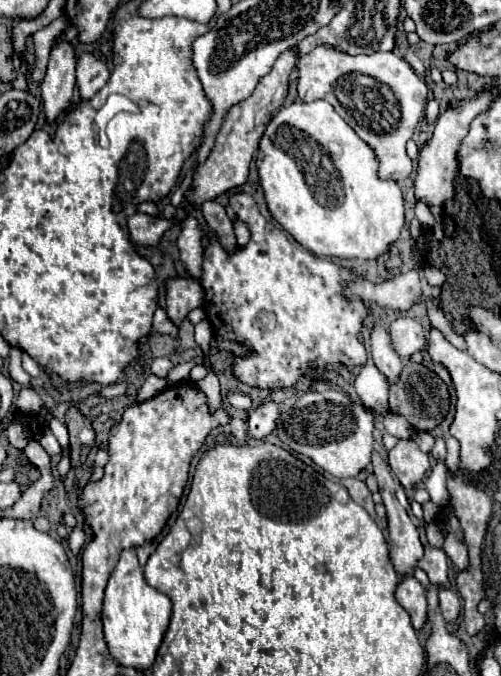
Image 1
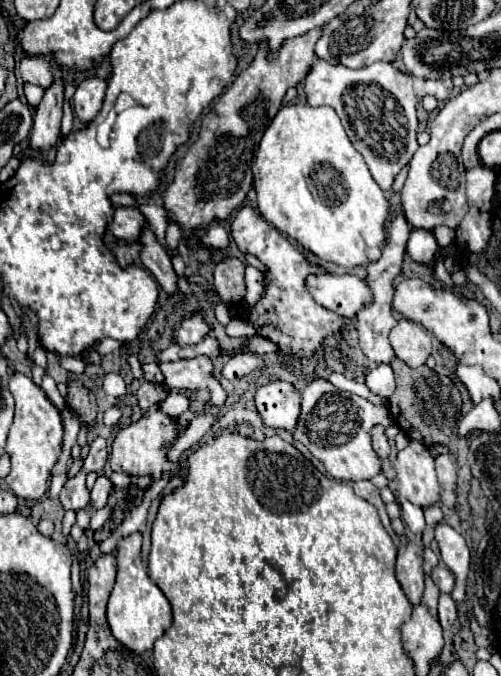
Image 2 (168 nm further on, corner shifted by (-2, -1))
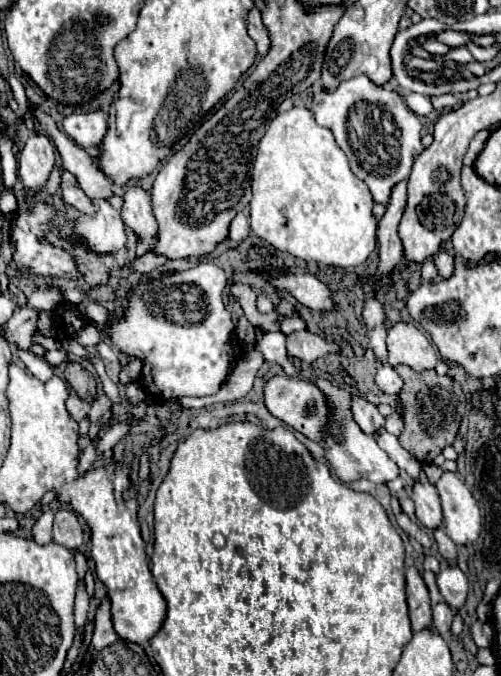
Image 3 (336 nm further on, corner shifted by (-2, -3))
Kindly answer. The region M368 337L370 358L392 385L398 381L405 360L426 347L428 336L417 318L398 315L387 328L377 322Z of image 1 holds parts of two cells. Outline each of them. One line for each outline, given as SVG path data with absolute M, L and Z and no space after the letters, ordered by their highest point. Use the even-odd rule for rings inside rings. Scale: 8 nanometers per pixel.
M398 315L387 327L387 330L393 349L399 357L405 360L426 347L428 337L426 331L413 316Z
M377 322L372 331L368 333L370 342L370 358L378 371L385 376L388 384L396 383L404 367L405 359L399 357L393 345L386 327Z

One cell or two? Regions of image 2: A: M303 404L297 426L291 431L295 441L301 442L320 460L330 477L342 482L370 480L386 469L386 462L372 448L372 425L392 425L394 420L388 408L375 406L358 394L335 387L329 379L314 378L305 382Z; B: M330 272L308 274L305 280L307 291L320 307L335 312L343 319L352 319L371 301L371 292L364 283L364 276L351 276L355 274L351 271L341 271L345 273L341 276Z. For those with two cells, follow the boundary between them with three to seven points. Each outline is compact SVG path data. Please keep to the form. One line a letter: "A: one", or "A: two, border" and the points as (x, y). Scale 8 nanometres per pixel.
A: one
B: one

